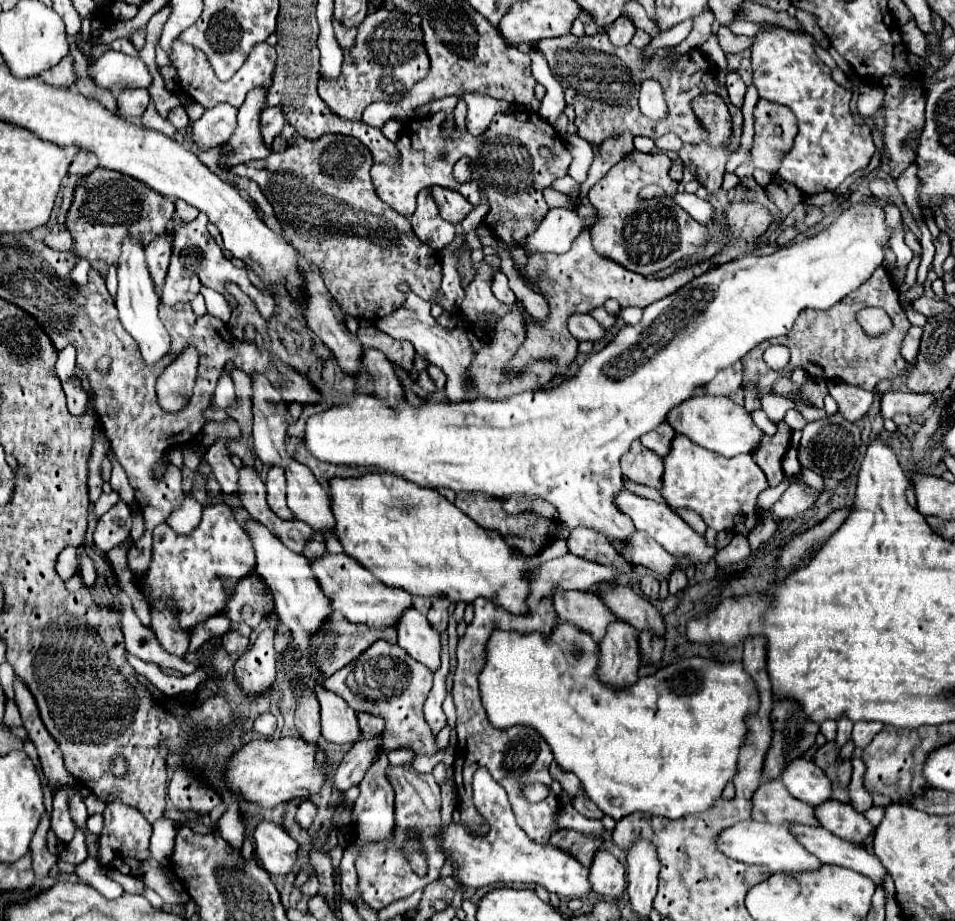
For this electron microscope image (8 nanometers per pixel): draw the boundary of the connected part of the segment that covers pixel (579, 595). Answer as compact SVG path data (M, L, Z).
M557 588L557 594L553 594L553 606L563 622L571 622L589 632L595 642L601 642L607 624L617 620L615 614L609 612L609 608L603 604L603 600L587 590L581 592Z

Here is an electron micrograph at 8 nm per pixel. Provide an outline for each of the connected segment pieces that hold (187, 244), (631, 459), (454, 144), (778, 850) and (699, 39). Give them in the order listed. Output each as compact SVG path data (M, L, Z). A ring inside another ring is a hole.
M199 214L195 218L195 222L175 222L173 228L173 246L171 246L171 264L167 270L167 278L165 278L165 286L161 292L161 304L171 306L177 302L191 302L201 288L211 288L217 290L219 294L227 294L227 284L233 282L237 284L257 306L259 314L269 322L269 318L273 318L275 310L277 310L277 298L279 294L273 290L261 290L257 286L251 284L247 270L239 270L233 266L233 262L223 254L223 250L217 246L215 238L211 238L211 234L205 228L207 224L207 216Z
M635 440L627 454L621 458L623 476L631 482L645 484L651 488L661 488L661 474L663 474L663 460L661 456L653 454L645 448L639 440Z
M459 98L453 116L455 116L455 124L457 124L457 134L453 136L453 140L445 140L439 132L441 124L445 120L445 112L417 118L403 126L401 138L395 142L397 150L401 152L401 170L393 170L393 168L381 166L381 164L375 164L371 168L371 178L373 178L377 194L399 214L409 216L415 210L417 194L423 188L429 188L433 184L457 190L461 196L465 196L473 204L473 208L477 208L483 202L483 198L481 198L481 190L483 190L487 194L487 202L489 202L489 212L485 214L483 222L509 248L515 248L515 246L523 248L525 238L529 238L529 234L533 234L533 230L537 230L539 222L549 212L549 206L543 198L543 190L549 188L555 178L567 174L567 166L571 164L569 150L565 148L563 140L559 140L553 126L549 126L535 114L529 116L529 120L527 120L527 122L533 122L529 128L525 128L523 124L517 124L517 118L521 118L521 116L515 114L513 126L509 122L509 126L505 128L505 124L499 122L497 128L489 126L481 136L473 136L465 128L467 104L463 98ZM539 146L553 148L557 154L557 162L549 164L549 162L541 160L541 156L537 154ZM463 156L467 156L471 160L469 170L471 170L473 178L469 182L457 182L453 176L453 166Z
M749 820L749 822L739 822L737 826L729 826L725 830L721 830L721 834L717 836L717 848L739 862L745 864L757 864L757 866L767 866L773 872L793 872L793 874L801 874L801 872L811 872L817 870L821 866L821 862L811 856L795 838L793 834L779 824L765 824L765 822L757 822L757 820Z
M703 14L693 22L693 30L691 34L677 46L677 50L683 54L687 50L699 48L703 42L707 42L707 38L711 36L711 22L713 22L713 14Z

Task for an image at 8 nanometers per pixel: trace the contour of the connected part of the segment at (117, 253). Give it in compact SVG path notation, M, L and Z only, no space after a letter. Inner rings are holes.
M95 168L83 180L85 186L79 184L75 188L69 210L69 214L73 214L73 222L65 220L65 226L73 238L73 254L87 258L91 268L101 272L105 278L111 266L117 268L117 262L121 258L121 240L133 236L147 244L153 238L165 234L167 224L173 220L175 204L143 182L137 182L127 174L117 174L113 170Z

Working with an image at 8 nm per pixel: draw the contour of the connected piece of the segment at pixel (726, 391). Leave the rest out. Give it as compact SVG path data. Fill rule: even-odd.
M737 360L733 366L717 372L717 376L703 388L707 394L733 396L743 382L743 362Z

